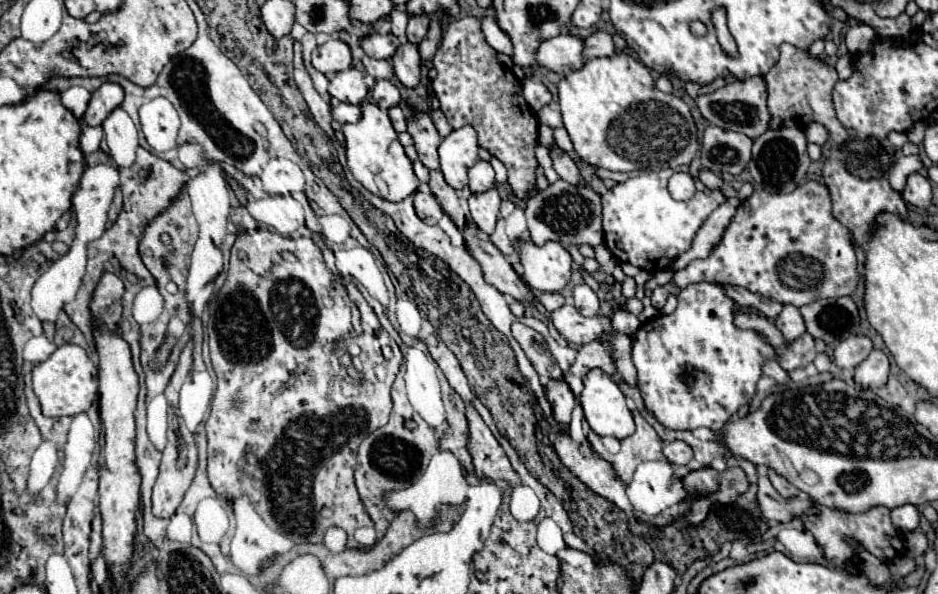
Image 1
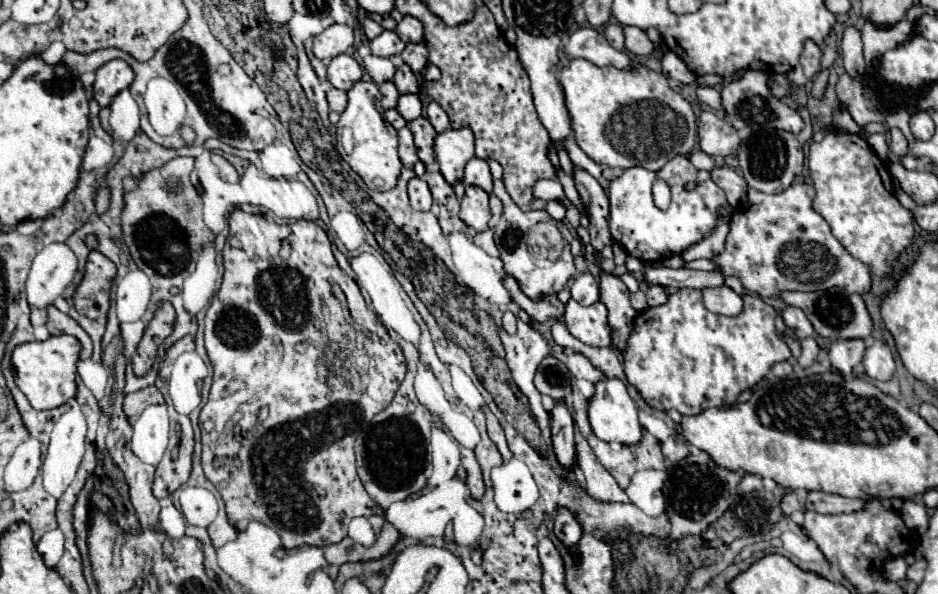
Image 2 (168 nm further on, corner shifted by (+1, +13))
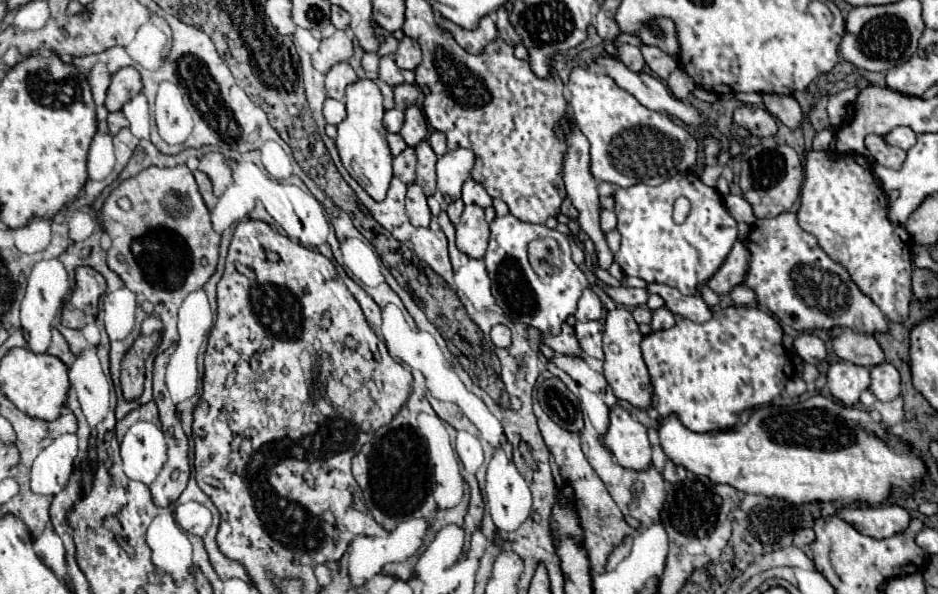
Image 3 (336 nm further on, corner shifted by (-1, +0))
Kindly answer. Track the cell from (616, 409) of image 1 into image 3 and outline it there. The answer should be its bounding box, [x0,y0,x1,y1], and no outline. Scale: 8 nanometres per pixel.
[601,405,651,471]

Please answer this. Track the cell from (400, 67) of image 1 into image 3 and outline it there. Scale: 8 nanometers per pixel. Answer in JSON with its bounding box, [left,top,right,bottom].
[399,105,429,147]

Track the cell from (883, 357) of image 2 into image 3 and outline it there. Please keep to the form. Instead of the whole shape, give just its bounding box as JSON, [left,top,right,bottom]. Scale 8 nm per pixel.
[871,363,899,401]

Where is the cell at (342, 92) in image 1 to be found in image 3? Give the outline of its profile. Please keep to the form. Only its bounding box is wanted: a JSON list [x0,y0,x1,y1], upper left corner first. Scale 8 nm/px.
[325,63,359,99]

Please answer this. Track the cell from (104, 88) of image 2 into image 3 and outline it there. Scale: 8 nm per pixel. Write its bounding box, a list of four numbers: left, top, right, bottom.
[105,67,141,111]

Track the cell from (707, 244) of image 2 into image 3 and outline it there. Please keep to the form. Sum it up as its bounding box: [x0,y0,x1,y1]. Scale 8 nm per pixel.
[707,247,749,295]

